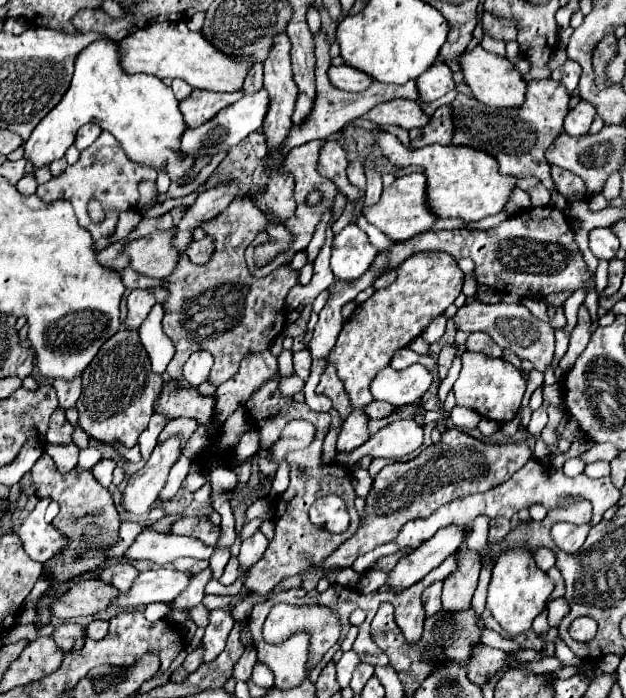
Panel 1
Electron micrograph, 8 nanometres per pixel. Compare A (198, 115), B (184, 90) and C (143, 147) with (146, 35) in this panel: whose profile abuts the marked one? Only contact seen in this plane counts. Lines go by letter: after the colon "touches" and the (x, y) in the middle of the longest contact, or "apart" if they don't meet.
A: touches (217, 91)
B: touches (184, 81)
C: touches (133, 73)

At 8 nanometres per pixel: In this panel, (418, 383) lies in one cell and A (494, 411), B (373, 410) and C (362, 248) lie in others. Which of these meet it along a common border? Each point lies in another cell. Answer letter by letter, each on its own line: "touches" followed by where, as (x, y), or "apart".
A: apart
B: touches (386, 401)
C: apart

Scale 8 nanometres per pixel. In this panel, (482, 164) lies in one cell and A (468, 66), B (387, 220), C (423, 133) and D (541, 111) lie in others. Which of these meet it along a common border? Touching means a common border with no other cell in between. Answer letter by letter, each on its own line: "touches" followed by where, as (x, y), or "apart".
A: apart
B: touches (425, 199)
C: touches (432, 144)
D: touches (490, 155)

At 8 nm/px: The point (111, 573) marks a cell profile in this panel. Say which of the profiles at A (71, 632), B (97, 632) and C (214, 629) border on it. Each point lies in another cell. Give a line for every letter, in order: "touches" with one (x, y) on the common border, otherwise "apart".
A: apart
B: apart
C: apart

